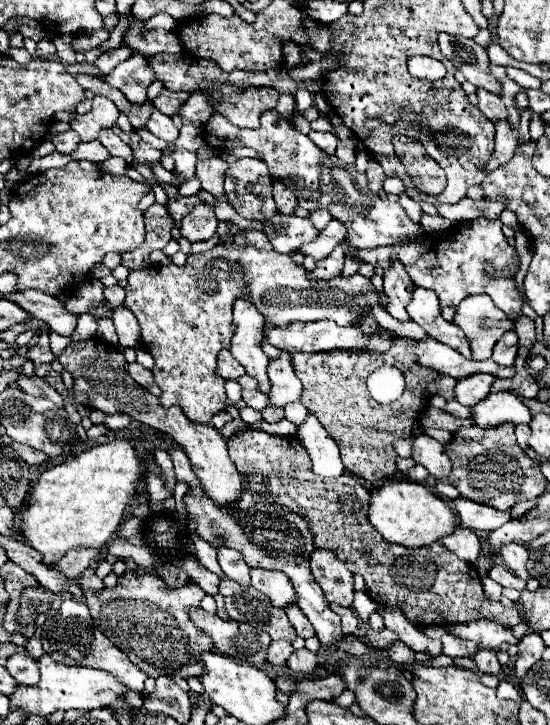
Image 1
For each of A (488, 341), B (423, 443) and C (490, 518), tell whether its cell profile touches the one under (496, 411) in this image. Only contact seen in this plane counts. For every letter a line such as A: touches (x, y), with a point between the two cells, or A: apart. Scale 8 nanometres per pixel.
A: apart
B: apart
C: apart

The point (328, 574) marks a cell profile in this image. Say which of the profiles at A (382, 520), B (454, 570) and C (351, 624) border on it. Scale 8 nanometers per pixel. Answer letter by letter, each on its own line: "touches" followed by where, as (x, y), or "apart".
A: apart
B: touches (338, 558)
C: touches (339, 605)

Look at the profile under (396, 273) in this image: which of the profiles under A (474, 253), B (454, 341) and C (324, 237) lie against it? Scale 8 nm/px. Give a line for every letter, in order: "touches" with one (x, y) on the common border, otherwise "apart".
A: touches (404, 269)
B: touches (408, 303)
C: apart

